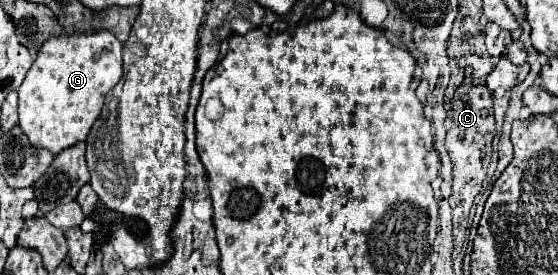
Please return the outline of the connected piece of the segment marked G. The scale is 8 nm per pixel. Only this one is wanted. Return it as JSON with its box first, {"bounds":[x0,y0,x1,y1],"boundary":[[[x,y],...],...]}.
{"bounds":[19,32,123,154],"boundary":[[[93,32],[83,36],[53,36],[43,44],[37,60],[19,86],[19,126],[35,148],[59,154],[65,148],[83,142],[99,118],[105,94],[121,80],[123,44],[111,32]]]}

